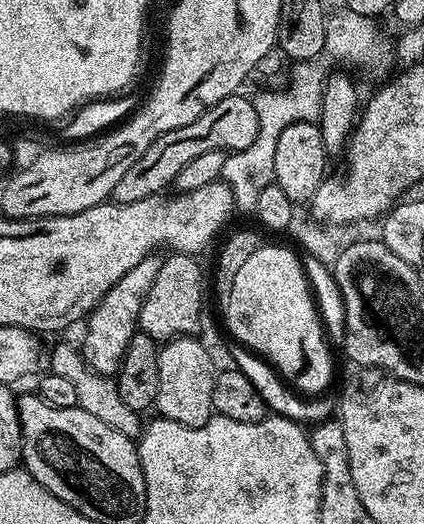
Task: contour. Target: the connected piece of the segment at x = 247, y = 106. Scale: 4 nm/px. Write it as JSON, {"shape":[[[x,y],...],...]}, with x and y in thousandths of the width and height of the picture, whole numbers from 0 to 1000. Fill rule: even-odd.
{"shape":[[[568,176],[550,177],[542,185],[519,189],[462,235],[443,235],[443,242],[415,242],[415,250],[396,250],[302,319],[302,326],[274,349],[264,376],[281,391],[321,387],[330,380],[370,376],[384,365],[399,363],[410,351],[415,334],[453,303],[469,296],[483,296],[488,288],[521,284],[526,292],[564,292],[575,281],[592,277],[604,267],[604,250],[613,250],[613,219],[604,219],[604,204],[597,191],[585,183],[571,185]],[[394,359],[394,361],[392,361]]]}

